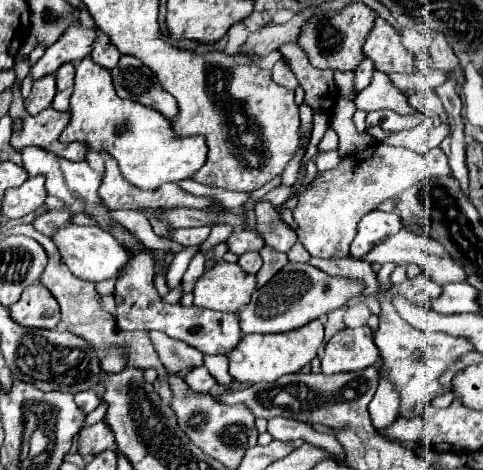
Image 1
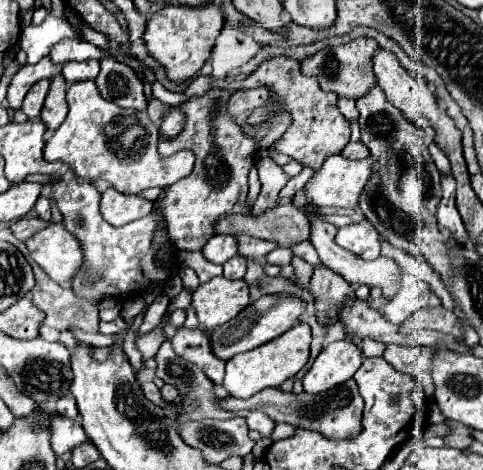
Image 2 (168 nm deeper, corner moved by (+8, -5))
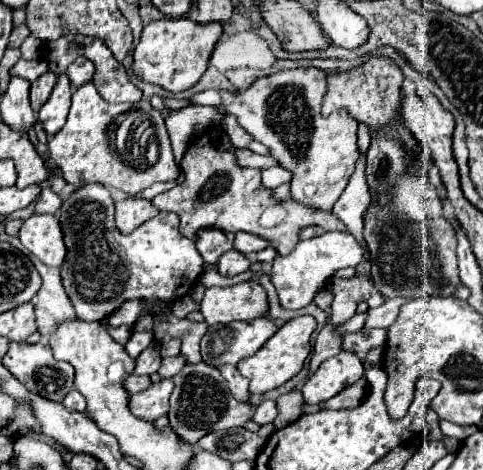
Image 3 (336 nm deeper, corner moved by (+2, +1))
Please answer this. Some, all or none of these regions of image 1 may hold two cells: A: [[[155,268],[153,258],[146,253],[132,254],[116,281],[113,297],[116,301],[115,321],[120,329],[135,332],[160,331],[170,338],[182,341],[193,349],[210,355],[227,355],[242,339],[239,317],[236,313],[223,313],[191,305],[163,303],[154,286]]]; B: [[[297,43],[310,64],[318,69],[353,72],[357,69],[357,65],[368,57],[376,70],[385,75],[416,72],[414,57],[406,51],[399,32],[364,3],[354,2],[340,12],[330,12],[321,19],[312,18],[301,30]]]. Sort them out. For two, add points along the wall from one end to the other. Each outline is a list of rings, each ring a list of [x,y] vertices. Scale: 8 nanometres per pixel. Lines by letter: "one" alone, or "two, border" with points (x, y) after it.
A: one
B: two, border (377, 16), (362, 45), (362, 51), (365, 56)

